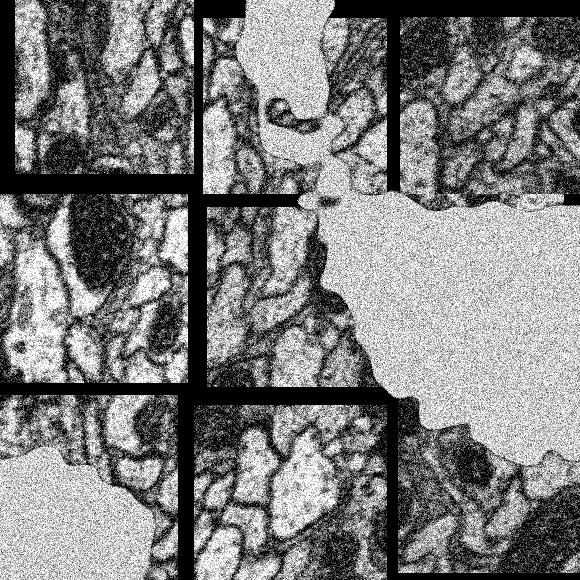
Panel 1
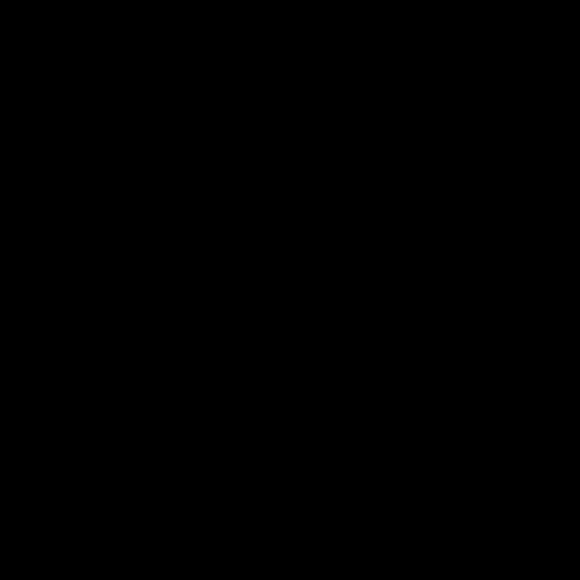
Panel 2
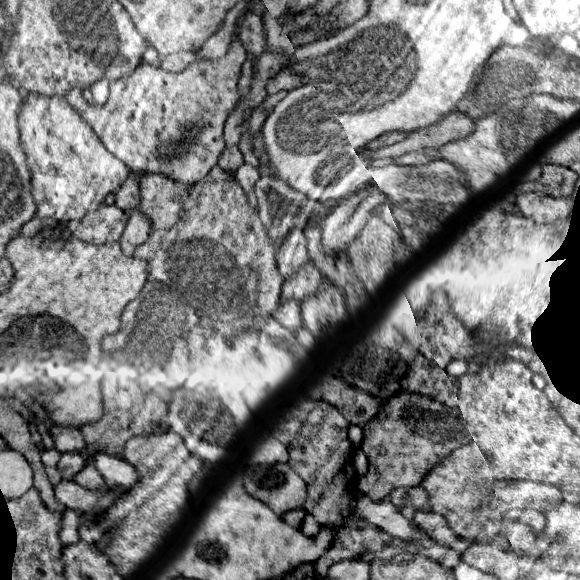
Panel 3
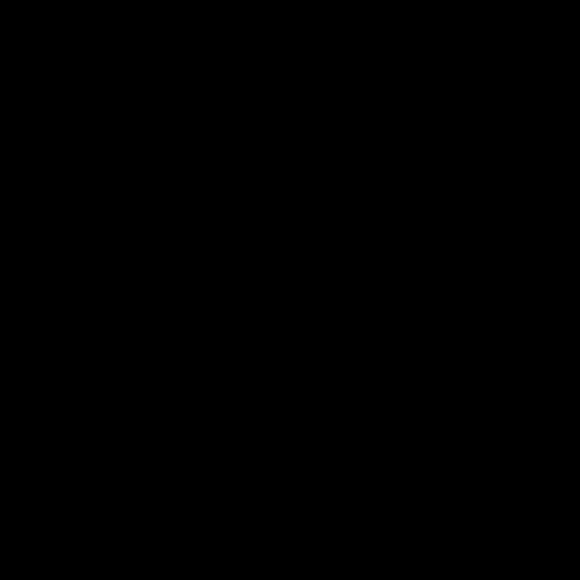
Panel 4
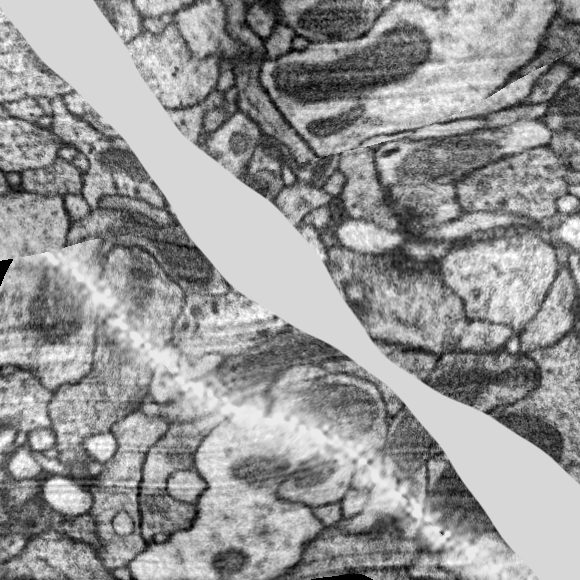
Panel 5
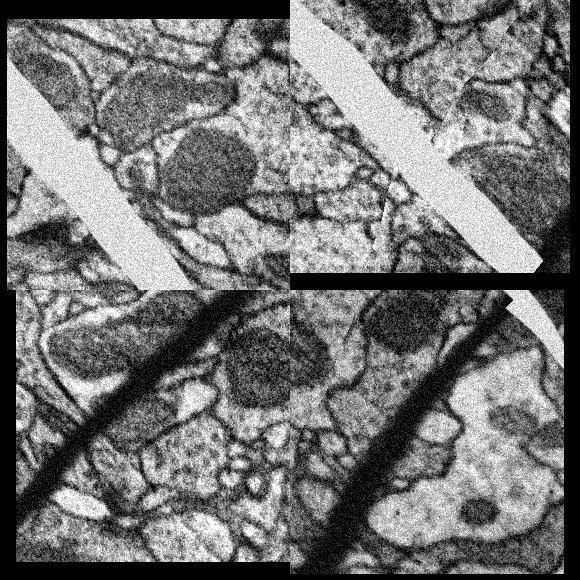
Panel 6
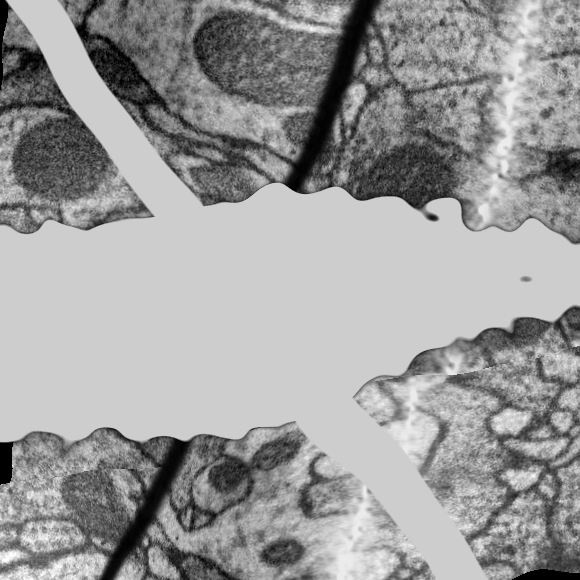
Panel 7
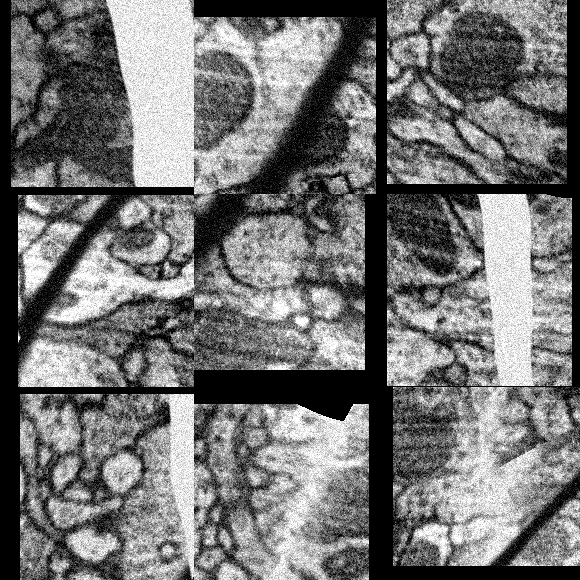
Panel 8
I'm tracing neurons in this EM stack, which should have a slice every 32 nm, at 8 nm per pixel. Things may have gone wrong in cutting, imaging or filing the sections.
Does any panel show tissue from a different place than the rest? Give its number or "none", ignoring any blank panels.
1

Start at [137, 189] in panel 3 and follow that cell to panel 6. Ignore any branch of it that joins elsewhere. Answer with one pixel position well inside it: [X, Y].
[381, 181]

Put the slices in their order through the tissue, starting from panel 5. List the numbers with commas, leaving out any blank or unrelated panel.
5, 6, 8, 7, 3

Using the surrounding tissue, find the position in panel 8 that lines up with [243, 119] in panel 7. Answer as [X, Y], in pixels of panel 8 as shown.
[230, 163]

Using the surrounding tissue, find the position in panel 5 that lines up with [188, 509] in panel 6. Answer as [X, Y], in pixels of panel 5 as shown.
[516, 234]

